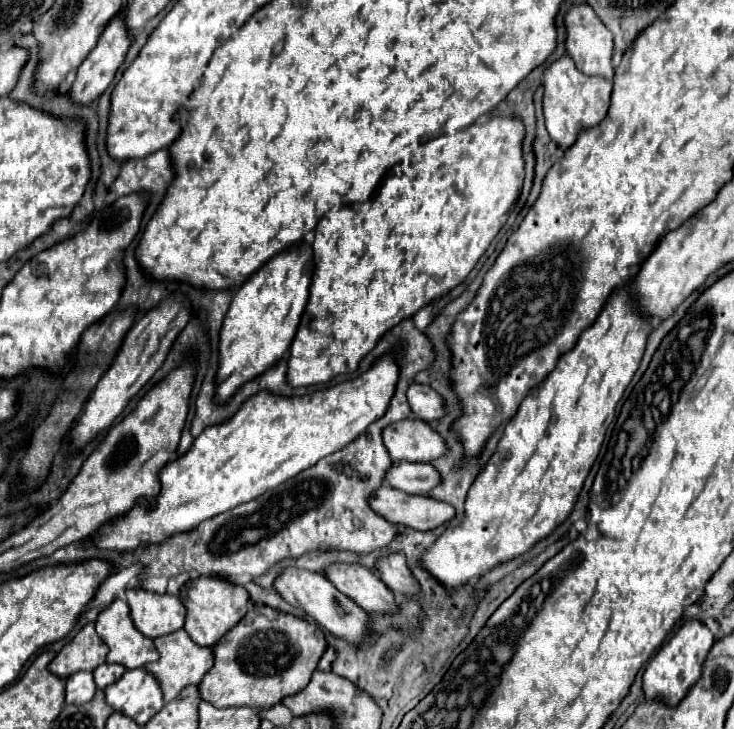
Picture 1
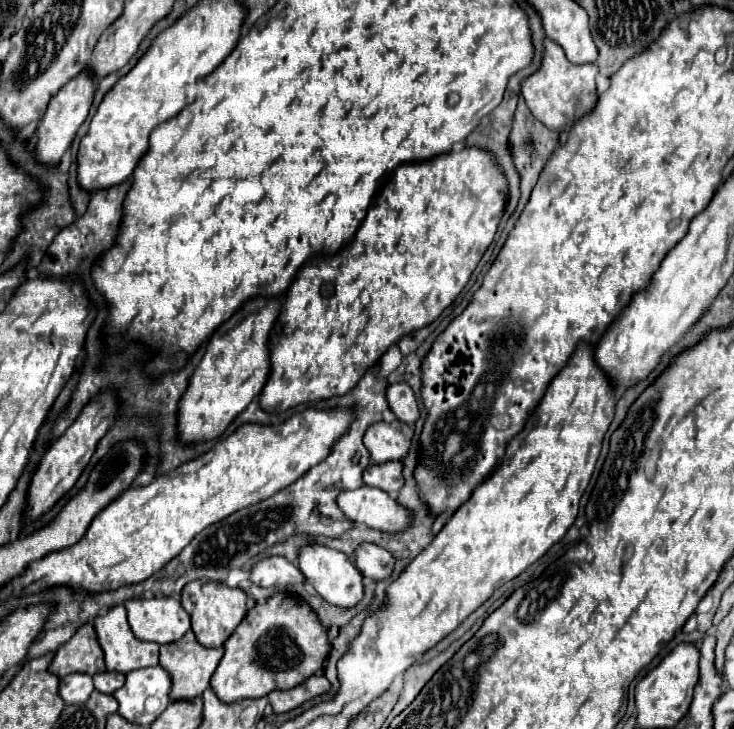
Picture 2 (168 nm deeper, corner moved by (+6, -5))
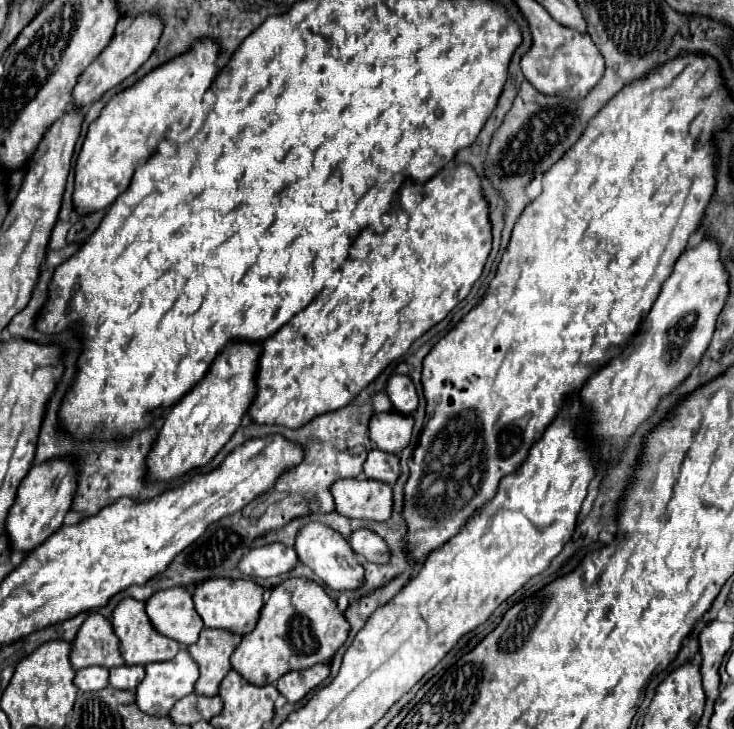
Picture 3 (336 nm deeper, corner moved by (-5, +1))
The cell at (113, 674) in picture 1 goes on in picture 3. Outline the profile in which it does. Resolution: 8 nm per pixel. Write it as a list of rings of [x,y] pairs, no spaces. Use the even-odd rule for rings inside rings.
[[[119,666],[109,670],[109,684],[119,690],[135,690],[137,684],[143,680],[145,668],[135,666]]]

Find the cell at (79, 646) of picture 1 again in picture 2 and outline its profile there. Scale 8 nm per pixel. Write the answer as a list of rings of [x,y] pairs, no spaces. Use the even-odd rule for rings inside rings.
[[[90,622],[78,626],[74,636],[62,644],[56,650],[56,656],[50,664],[52,674],[56,676],[66,676],[72,672],[84,672],[94,676],[96,672],[104,672],[104,654],[96,638],[96,630]]]

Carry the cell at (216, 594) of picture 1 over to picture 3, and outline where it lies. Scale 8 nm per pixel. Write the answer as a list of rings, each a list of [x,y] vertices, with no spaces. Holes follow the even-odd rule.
[[[213,578],[195,588],[193,600],[195,600],[195,610],[199,612],[207,628],[219,628],[243,636],[249,634],[257,624],[257,616],[263,606],[263,588],[251,580]]]

